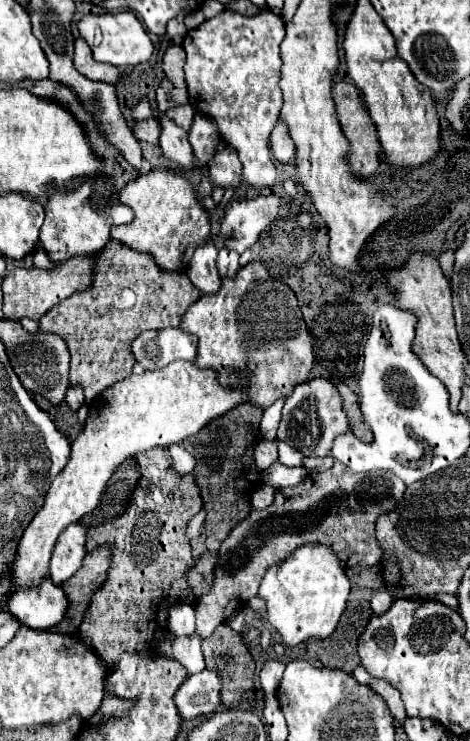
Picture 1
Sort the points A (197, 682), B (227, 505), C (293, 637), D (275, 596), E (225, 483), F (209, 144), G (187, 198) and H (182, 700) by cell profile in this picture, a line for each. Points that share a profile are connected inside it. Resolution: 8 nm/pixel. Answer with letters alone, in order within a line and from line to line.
A H
B E
C D
F
G

